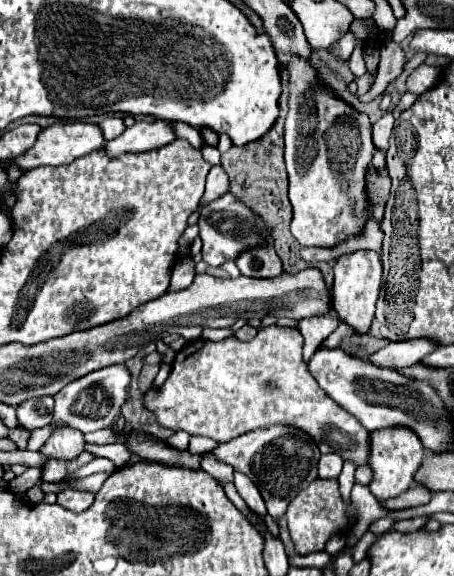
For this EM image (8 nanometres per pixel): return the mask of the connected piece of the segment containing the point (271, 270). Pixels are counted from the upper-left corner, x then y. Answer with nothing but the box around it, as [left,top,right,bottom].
[236,246,282,278]

